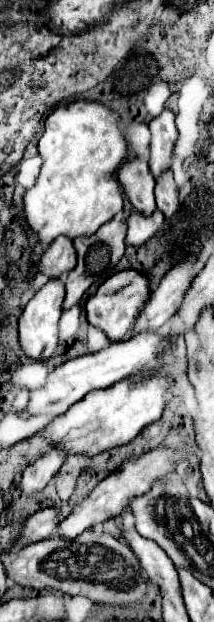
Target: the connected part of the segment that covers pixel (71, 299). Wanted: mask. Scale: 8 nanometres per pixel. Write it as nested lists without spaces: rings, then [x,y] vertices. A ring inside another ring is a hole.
[[[78,259],[78,265],[70,271],[68,275],[68,281],[66,281],[66,299],[64,299],[64,309],[76,305],[82,295],[86,293],[86,289],[94,283],[94,277],[86,273],[86,267],[84,267],[84,261]]]

